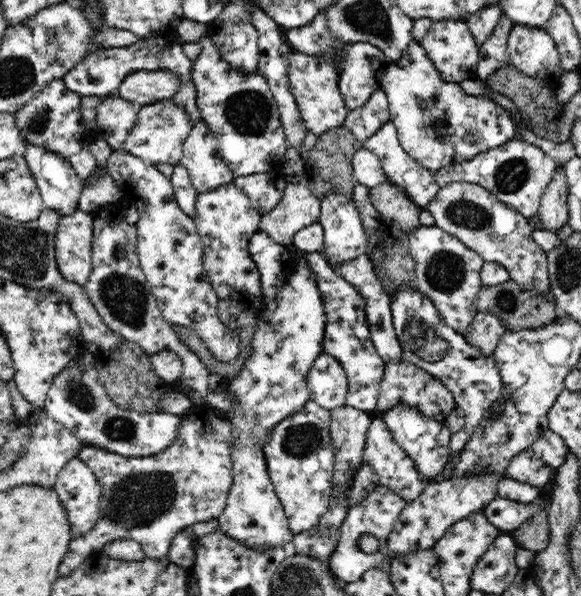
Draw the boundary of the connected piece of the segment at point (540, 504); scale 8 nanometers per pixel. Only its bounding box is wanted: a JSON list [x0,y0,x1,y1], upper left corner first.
[482,496,548,533]

